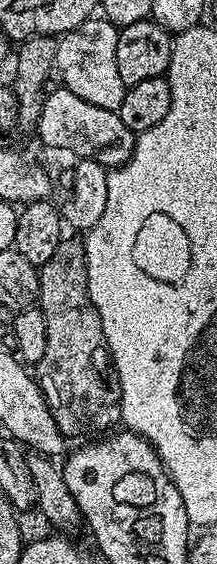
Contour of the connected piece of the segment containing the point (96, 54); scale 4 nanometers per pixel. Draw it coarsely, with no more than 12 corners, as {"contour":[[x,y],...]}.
{"contour":[[91,17],[58,39],[63,86],[117,112],[119,28]]}

